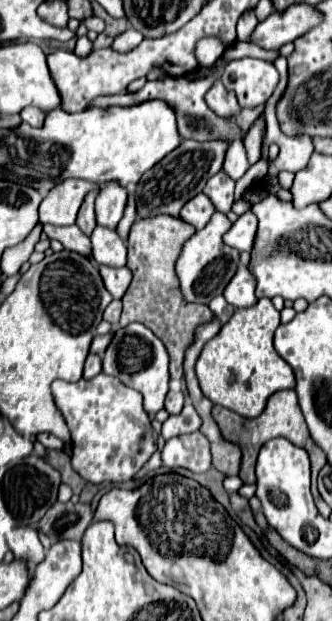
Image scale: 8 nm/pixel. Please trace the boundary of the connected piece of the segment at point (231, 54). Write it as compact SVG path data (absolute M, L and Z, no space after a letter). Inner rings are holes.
M236 42L233 46L227 48L222 57L226 61L232 61L243 57L252 57L268 61L274 61L279 51L264 50L256 44Z

